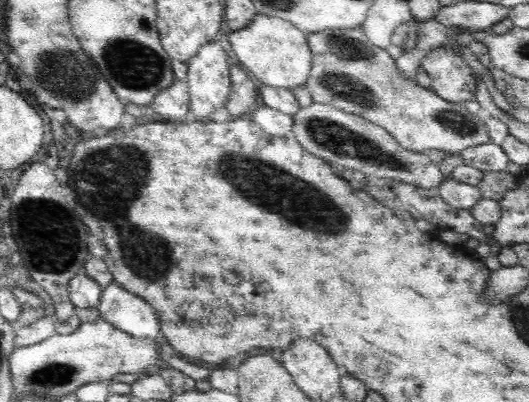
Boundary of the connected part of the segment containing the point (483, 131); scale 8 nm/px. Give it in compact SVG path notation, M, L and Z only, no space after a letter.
M363 26L354 29L324 30L315 34L305 32L312 49L313 66L304 85L316 103L330 104L342 111L359 115L384 128L404 148L410 151L439 149L458 154L467 147L484 145L491 141L484 120L459 103L442 99L430 87L422 87L414 77L399 70L395 59L384 48L378 48L364 33Z

